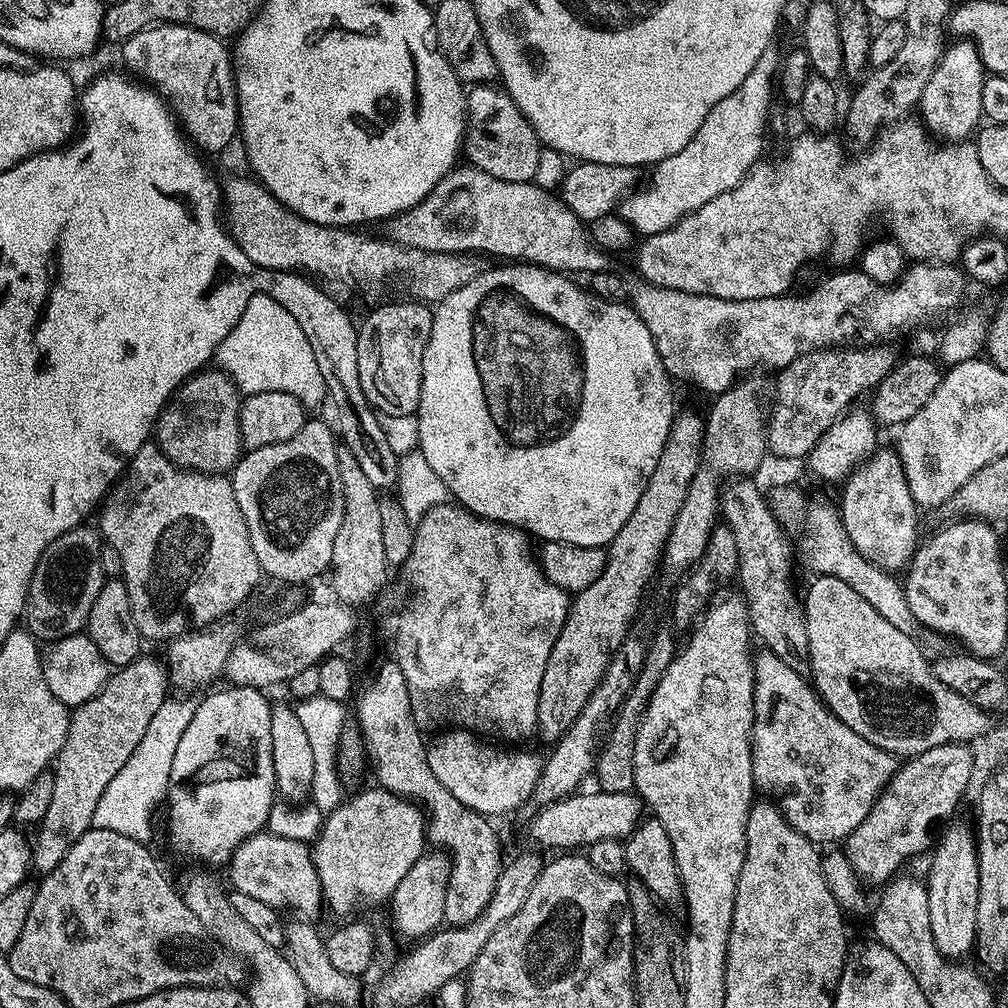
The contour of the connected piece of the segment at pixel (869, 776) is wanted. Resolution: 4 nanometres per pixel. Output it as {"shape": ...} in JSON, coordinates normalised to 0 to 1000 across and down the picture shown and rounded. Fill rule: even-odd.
{"shape":[[[754,645],[748,651],[748,713],[744,735],[749,785],[767,790],[762,792],[772,799],[779,815],[811,839],[825,837],[828,833],[838,834],[842,826],[853,818],[855,812],[859,812],[866,795],[883,776],[891,761],[890,751],[847,728],[843,720],[834,717],[819,703],[799,672],[784,665],[776,653],[761,645]]]}

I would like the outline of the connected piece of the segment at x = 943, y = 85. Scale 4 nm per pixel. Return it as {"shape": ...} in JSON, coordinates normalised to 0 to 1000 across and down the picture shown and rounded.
{"shape":[[[952,38],[947,42],[949,44],[941,43],[938,47],[937,57],[931,62],[927,73],[923,73],[923,81],[919,81],[919,89],[912,104],[914,109],[917,109],[916,118],[926,128],[929,126],[937,137],[950,141],[967,132],[973,122],[974,85],[978,68],[975,58],[972,57],[972,50],[963,39]]]}

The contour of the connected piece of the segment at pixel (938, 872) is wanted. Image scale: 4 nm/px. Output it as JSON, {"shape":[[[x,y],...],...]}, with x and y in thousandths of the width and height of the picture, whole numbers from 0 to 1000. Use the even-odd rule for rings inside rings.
{"shape":[[[943,817],[939,818],[941,821],[937,826],[932,826],[928,834],[924,846],[925,858],[919,868],[919,880],[927,935],[937,948],[952,950],[969,934],[970,833],[965,822],[963,825],[956,817]]]}

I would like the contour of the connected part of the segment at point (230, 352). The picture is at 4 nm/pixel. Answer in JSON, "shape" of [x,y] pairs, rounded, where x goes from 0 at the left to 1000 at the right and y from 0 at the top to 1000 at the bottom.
{"shape":[[[250,294],[240,308],[240,315],[220,335],[212,354],[217,368],[233,379],[239,390],[251,393],[257,389],[290,391],[310,407],[323,397],[319,370],[313,359],[312,348],[292,313],[270,295]]]}

